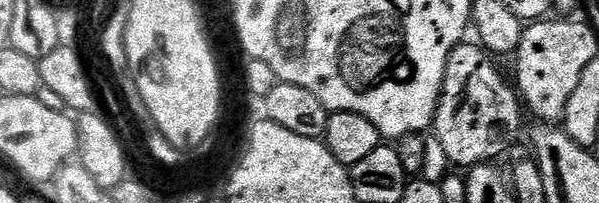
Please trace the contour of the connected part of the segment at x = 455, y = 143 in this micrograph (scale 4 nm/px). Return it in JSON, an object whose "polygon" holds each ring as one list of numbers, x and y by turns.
{"polygon":[[475,41,460,43,447,59,443,92,435,111,433,138,441,141,448,164,463,167,459,169,491,163,498,155,505,154,523,123,525,111,516,88,503,80,494,62,496,60]]}

